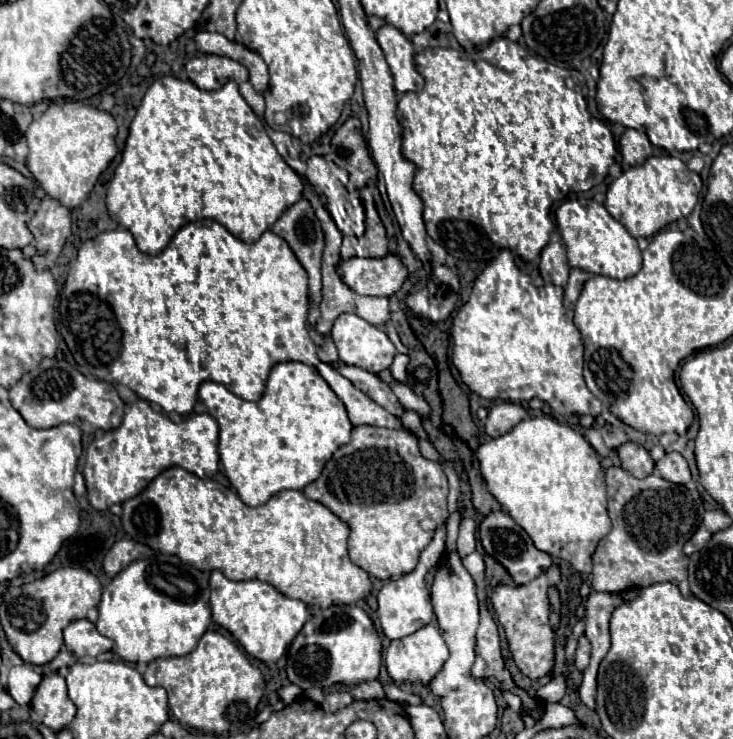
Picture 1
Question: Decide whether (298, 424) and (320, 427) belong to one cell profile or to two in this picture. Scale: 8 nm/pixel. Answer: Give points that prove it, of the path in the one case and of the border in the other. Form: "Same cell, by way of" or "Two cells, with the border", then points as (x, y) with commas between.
Same cell, by way of (309, 426)

